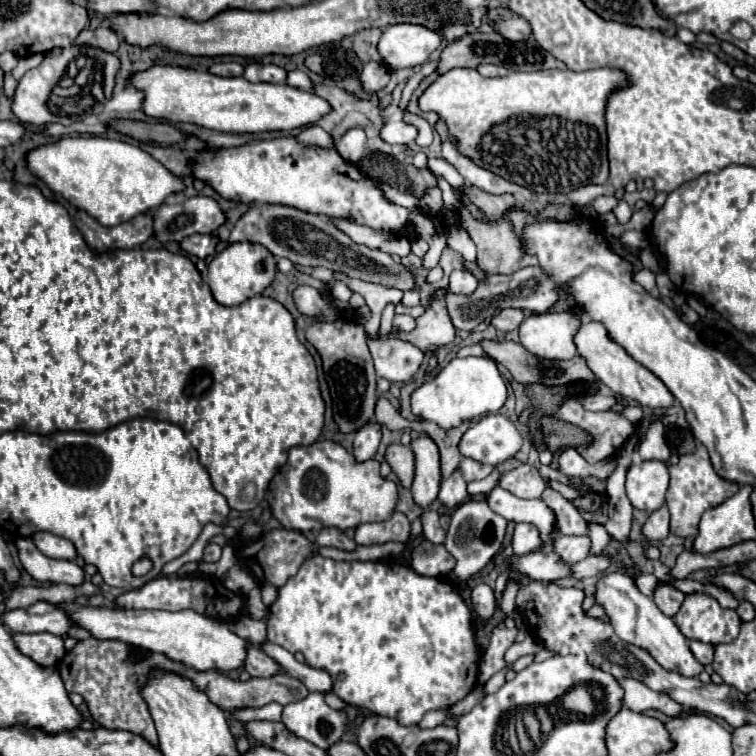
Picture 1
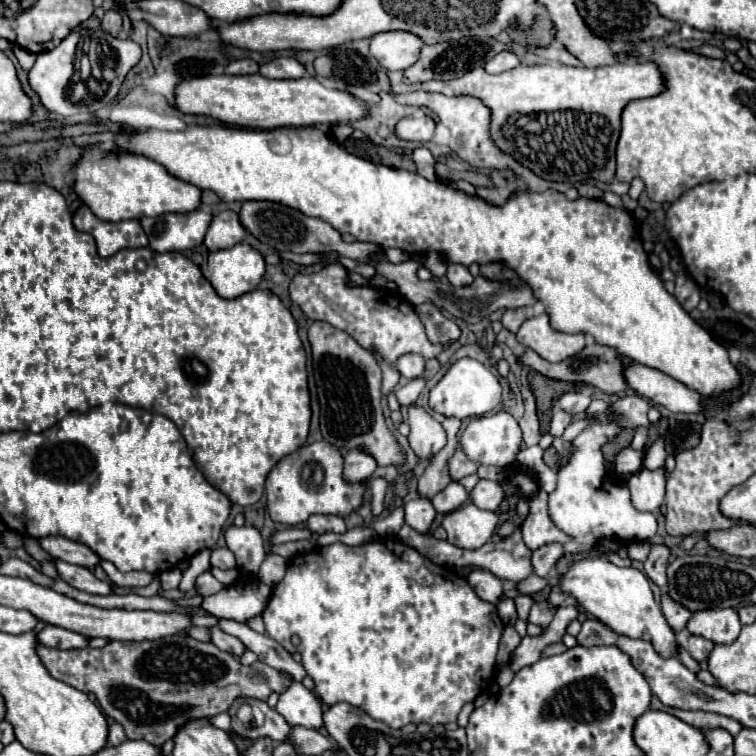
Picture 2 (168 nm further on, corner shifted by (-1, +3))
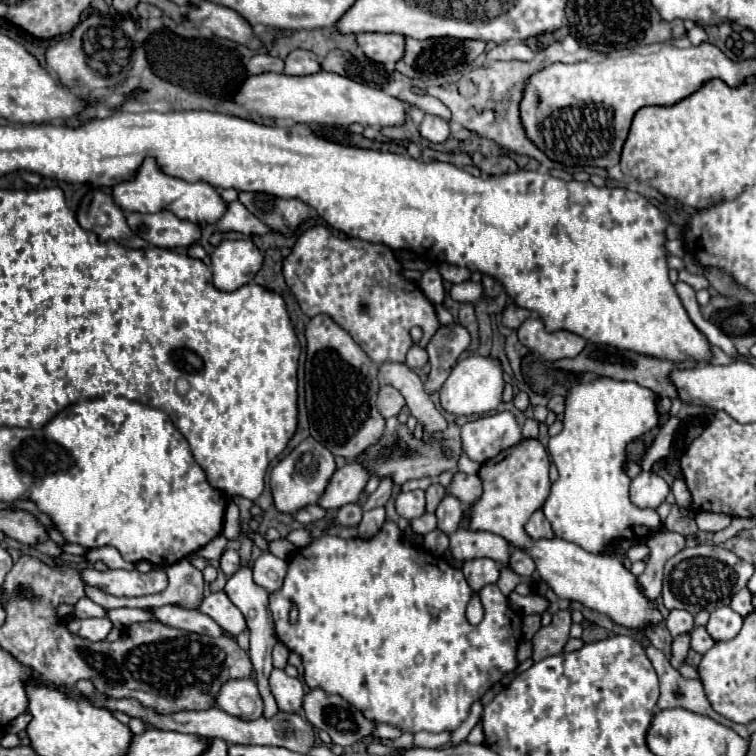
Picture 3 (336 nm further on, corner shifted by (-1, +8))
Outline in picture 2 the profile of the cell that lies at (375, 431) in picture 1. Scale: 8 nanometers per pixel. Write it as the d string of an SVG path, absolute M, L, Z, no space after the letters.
M361 448L345 454L343 480L347 484L365 484L375 470L377 470L377 462L371 456L367 456Z

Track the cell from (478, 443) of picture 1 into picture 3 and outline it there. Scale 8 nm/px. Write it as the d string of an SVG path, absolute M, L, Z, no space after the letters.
M511 411L485 415L461 427L463 451L467 457L479 463L497 457L503 449L517 445L521 439L521 427Z

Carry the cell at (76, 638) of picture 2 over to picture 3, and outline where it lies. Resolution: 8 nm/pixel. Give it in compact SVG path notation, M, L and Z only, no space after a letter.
M69 619L65 621L65 627L73 633L79 635L87 641L101 641L107 637L107 633L111 631L111 621L109 619Z

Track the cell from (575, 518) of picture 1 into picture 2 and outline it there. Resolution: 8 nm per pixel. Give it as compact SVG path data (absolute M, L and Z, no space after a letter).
M539 490L531 500L531 516L523 522L523 542L529 550L537 550L543 544L549 542L559 542L559 544L567 544L571 542L571 538L567 534L563 534L549 518L547 514L547 492Z

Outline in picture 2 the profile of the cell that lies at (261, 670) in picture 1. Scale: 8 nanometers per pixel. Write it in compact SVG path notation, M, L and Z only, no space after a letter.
M211 626L209 632L211 632L211 642L213 642L219 650L231 652L231 654L235 654L235 656L241 656L241 654L245 652L245 646L243 646L243 642L241 642L239 638L221 632L217 626Z

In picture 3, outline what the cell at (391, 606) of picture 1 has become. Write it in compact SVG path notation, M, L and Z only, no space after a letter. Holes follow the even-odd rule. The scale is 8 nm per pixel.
M385 521L381 531L371 539L359 539L359 537L357 539L341 539L341 537L325 535L325 537L319 537L317 541L313 541L313 545L299 549L289 561L289 569L287 569L283 587L269 595L269 609L271 609L273 621L275 621L277 639L283 641L293 653L301 655L303 667L305 667L305 683L311 689L319 687L325 693L337 693L345 701L351 701L351 705L355 705L361 713L365 713L365 717L371 717L373 721L379 721L379 723L397 725L401 731L441 733L445 729L455 731L463 723L463 719L467 719L471 703L481 699L495 683L501 681L501 677L505 673L509 673L517 667L515 649L517 649L517 639L521 637L521 615L509 607L507 597L499 591L499 587L487 585L477 593L481 599L481 605L485 609L485 617L479 625L471 625L465 617L465 607L473 595L475 595L475 591L467 585L461 569L453 569L441 557L435 557L423 549L417 549L413 545L405 545L401 541L399 527L393 521ZM291 605L297 605L297 611L299 611L299 621L295 627L289 623Z

